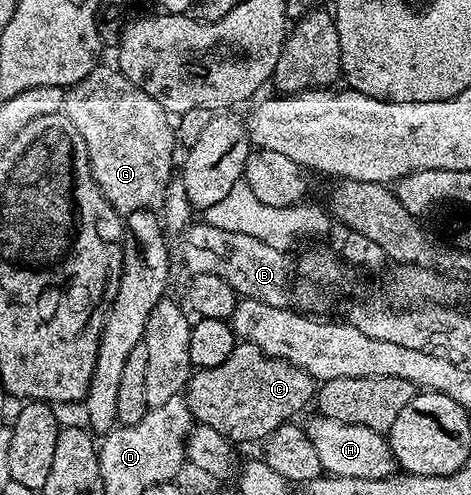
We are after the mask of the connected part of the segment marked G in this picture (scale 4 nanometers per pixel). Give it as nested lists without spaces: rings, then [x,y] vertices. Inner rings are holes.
[[[107,62],[96,65],[86,78],[82,78],[67,89],[64,98],[63,115],[82,134],[86,142],[86,152],[90,166],[102,194],[112,203],[112,207],[121,214],[156,210],[164,203],[168,187],[174,183],[172,176],[172,155],[178,149],[178,141],[170,114],[150,94],[135,85],[120,69]]]

